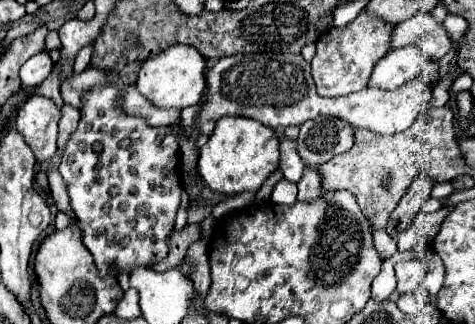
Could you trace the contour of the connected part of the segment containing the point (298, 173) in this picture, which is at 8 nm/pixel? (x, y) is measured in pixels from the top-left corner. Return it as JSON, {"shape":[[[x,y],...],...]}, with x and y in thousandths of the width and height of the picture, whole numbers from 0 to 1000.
{"shape":[[[589,417],[589,528],[598,534],[598,552],[627,565],[636,552],[640,503],[627,491],[627,472],[619,472],[619,441],[623,435],[606,435]]]}

